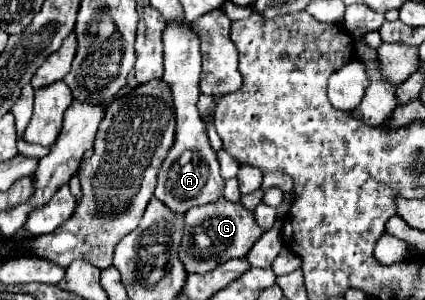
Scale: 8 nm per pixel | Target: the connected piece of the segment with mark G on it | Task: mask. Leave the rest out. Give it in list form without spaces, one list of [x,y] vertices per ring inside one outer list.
[[[227,199],[189,209],[185,213],[185,241],[181,241],[181,261],[189,273],[207,273],[229,259],[241,259],[253,247],[253,243],[265,233],[253,217],[253,211],[245,209],[241,203],[231,203]]]

